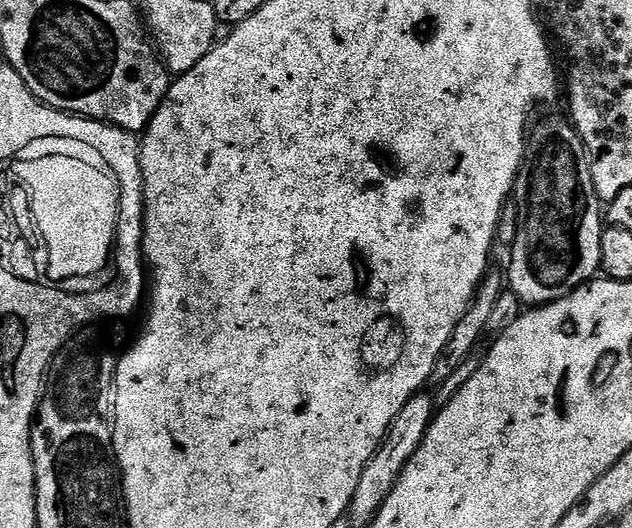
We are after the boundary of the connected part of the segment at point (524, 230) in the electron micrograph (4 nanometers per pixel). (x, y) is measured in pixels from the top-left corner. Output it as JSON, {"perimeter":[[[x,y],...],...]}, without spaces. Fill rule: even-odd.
{"perimeter":[[[547,118],[529,134],[530,157],[524,161],[515,178],[514,197],[517,199],[520,223],[515,242],[509,247],[511,263],[505,269],[505,282],[510,293],[519,298],[524,307],[534,308],[556,302],[573,292],[584,282],[592,281],[600,273],[601,236],[605,218],[599,197],[593,190],[591,164],[581,136],[570,121]]]}

